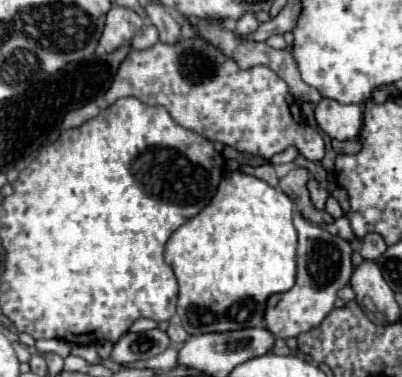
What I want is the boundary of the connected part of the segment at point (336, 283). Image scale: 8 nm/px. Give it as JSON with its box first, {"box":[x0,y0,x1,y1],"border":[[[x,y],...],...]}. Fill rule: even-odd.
{"box":[265,214,353,338],"border":[[[295,214],[293,224],[299,234],[299,248],[297,248],[297,280],[295,286],[285,294],[273,294],[267,302],[267,314],[265,322],[267,328],[277,338],[291,338],[299,336],[315,326],[333,310],[333,304],[337,300],[337,290],[349,284],[349,278],[353,274],[351,266],[351,244],[339,236],[331,236],[321,226],[311,224],[301,214]]]}

